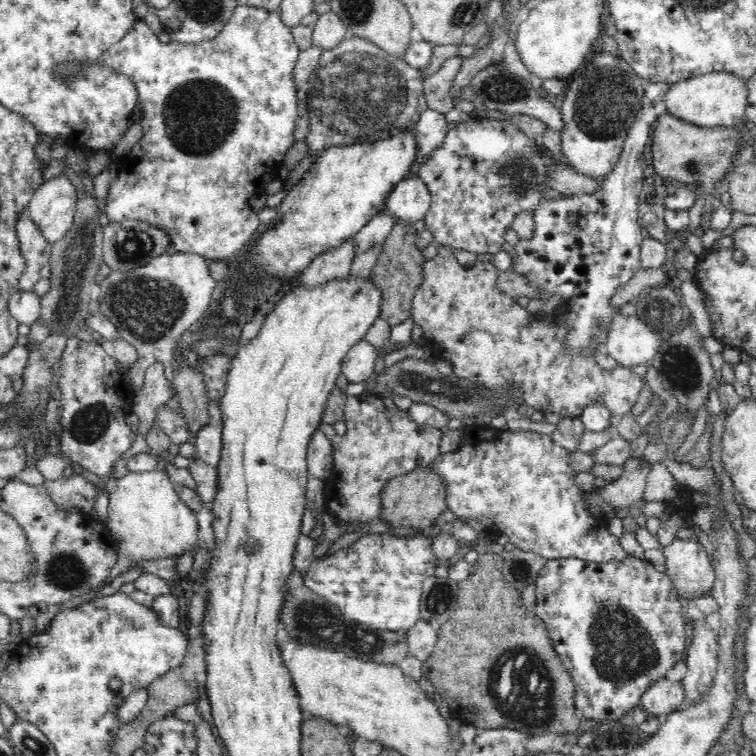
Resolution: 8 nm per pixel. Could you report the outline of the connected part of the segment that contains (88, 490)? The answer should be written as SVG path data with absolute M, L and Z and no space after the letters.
M81 475L62 477L54 482L46 481L43 484L60 507L78 513L89 513L96 504L97 495L100 493L95 484L89 482Z

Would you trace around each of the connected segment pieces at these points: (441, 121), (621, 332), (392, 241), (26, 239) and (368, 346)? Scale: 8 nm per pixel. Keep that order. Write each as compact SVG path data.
M430 107L421 112L419 120L415 125L418 145L420 145L416 163L422 164L426 156L444 142L449 131L448 124L450 122L446 120L446 113Z
M616 311L611 318L608 329L608 336L602 346L612 358L618 361L619 366L631 367L651 361L660 350L662 342L664 342L662 334L638 315L632 316L632 314L628 314L626 316L626 314Z
M398 222L387 236L384 242L384 252L380 254L378 264L374 266L371 274L369 275L370 278L378 282L378 285L382 287L382 293L384 293L384 304L382 304L380 317L390 323L393 327L410 319L414 296L425 281L426 261L430 259L430 255L432 256L431 249L420 250L420 248L414 244L416 234L418 234L418 232L412 228L411 223Z
M23 208L18 214L15 228L19 238L19 247L25 258L26 268L19 280L20 289L32 289L40 282L40 270L50 265L52 245L44 238L36 222L29 214L29 208Z
M365 338L357 342L342 360L341 372L350 383L366 382L374 372L378 349Z

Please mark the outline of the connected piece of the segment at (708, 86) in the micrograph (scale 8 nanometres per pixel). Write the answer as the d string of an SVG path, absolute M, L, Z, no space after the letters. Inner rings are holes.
M729 71L712 72L676 82L664 100L666 108L675 117L685 119L698 126L741 126L745 121L746 106L749 105L747 80Z

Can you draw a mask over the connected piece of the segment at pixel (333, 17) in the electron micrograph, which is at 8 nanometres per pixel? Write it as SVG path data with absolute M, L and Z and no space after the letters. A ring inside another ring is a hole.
M333 11L318 16L316 25L311 33L311 45L322 46L324 51L339 45L346 36L347 28Z

